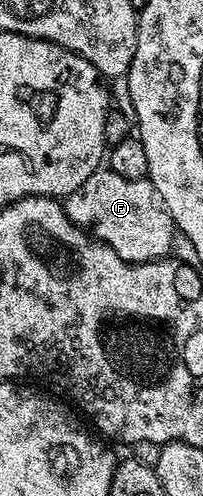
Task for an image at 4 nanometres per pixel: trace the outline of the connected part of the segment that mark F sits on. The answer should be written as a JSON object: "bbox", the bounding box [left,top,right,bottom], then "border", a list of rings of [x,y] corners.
{"bbox":[65,166,177,264],"border":[[[101,166],[65,198],[65,207],[68,218],[77,227],[89,230],[90,235],[109,245],[125,262],[144,264],[172,255],[177,229],[150,179],[123,178],[109,166]]]}

